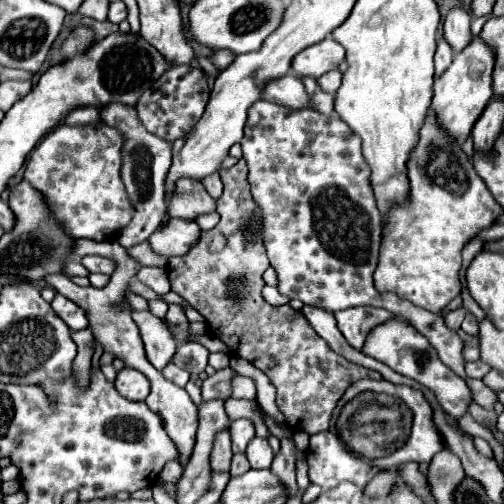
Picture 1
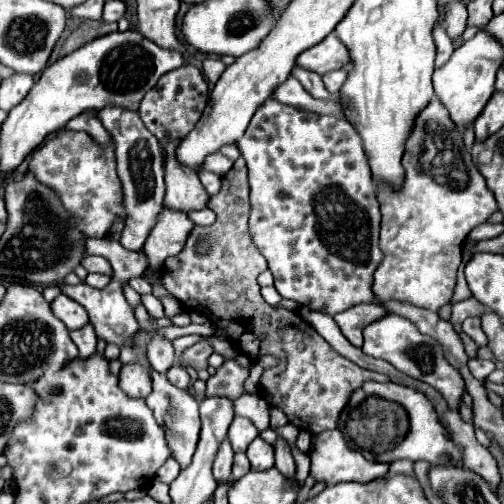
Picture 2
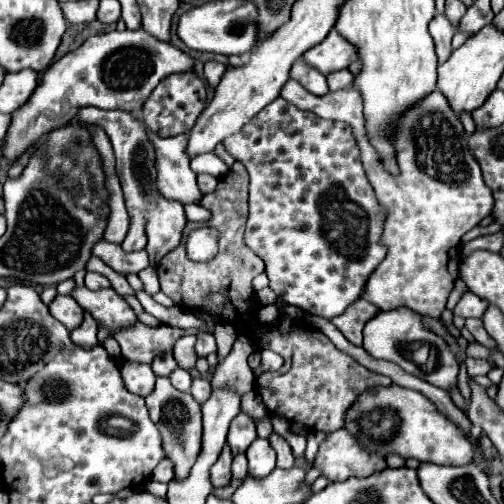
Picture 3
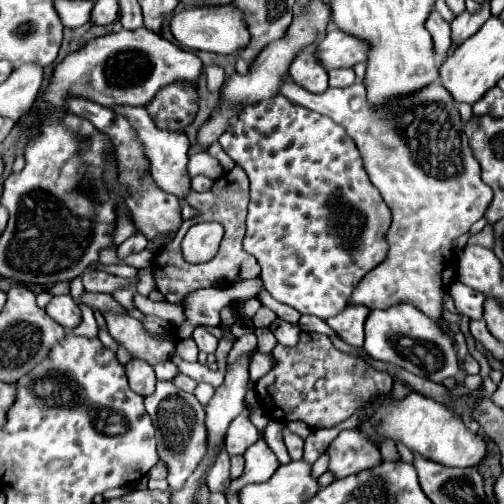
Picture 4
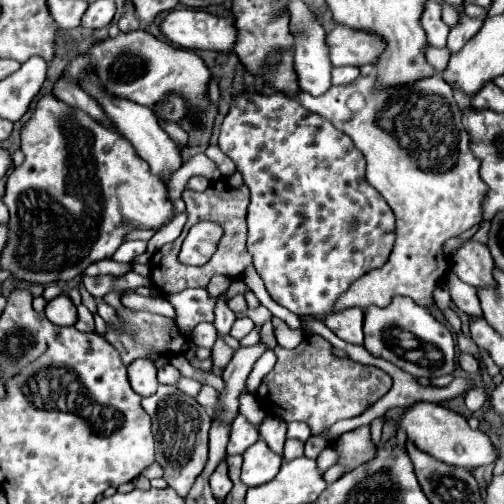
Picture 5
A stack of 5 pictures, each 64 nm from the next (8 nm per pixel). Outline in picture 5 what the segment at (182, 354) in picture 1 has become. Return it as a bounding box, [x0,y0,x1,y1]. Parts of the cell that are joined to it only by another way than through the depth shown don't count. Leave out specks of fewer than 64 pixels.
[190,324,216,350]

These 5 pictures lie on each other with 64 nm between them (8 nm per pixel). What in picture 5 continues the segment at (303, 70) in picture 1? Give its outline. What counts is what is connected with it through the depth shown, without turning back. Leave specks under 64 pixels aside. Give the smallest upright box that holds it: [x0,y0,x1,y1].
[326,26,384,66]

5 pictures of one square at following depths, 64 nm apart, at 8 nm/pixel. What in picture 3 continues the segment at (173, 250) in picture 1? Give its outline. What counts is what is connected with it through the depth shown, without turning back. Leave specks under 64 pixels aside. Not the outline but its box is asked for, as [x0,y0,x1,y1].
[146,198,186,266]

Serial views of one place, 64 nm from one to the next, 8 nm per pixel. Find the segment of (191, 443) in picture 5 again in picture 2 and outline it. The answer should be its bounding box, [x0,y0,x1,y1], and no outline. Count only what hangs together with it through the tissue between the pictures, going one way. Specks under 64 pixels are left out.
[136,354,200,468]

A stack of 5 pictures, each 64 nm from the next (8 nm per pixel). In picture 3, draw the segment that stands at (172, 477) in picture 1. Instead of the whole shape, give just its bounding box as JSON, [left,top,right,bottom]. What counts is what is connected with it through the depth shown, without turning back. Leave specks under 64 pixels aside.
[152,458,174,482]

